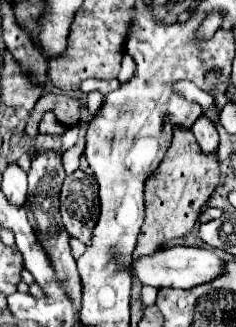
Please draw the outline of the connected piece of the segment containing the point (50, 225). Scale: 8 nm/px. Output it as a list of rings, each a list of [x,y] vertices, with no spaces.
[[[55,151],[39,153],[39,157],[33,157],[31,171],[29,171],[29,193],[27,193],[27,217],[31,221],[31,227],[35,229],[35,235],[39,237],[41,245],[47,249],[47,255],[51,257],[53,269],[57,277],[65,283],[65,289],[69,297],[75,301],[75,307],[79,309],[79,297],[81,297],[81,285],[79,285],[79,273],[75,269],[75,259],[71,255],[69,247],[69,233],[65,231],[65,225],[59,215],[59,189],[63,185],[65,171],[61,165],[61,157]]]

